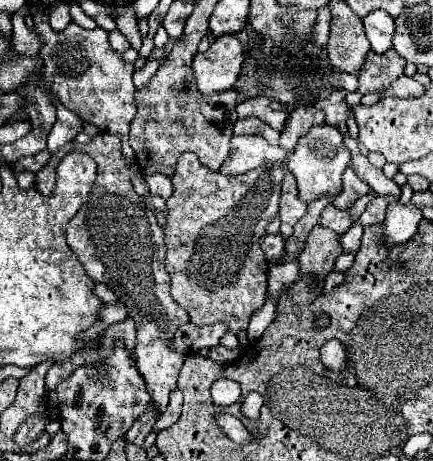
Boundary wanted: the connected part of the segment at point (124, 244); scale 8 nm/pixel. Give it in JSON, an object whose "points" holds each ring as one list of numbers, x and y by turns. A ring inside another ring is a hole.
{"points":[[100,134,94,136,90,144,84,144,86,148,82,152,96,152,96,164,98,164,98,180,94,184,94,210,92,210,92,230,88,230,86,226,70,226,66,230,66,242,72,248,72,252,78,256,78,260,82,262,82,266,86,268,88,276,94,282,104,282,106,286,110,286,114,290,114,294,120,298,120,302,124,302,128,316,134,318,136,322,136,366,140,370,140,374,146,380,146,390,152,398,152,404,156,406,156,412,162,414,168,406,168,394,172,390,176,390,176,380,178,380,178,372,184,364,184,354,174,352,172,350,172,338,176,328,180,328,182,324,188,322,188,314,174,302,174,298,170,296,170,276,166,272,164,266,164,256,166,256,166,244,164,244,164,230,158,226,156,216,148,210,148,206,144,204,144,200,134,192,132,188,132,168,126,168,126,162,122,158,120,152,120,138,112,136,112,134],[104,198,108,198,108,210,96,210,96,208,104,208]]}

